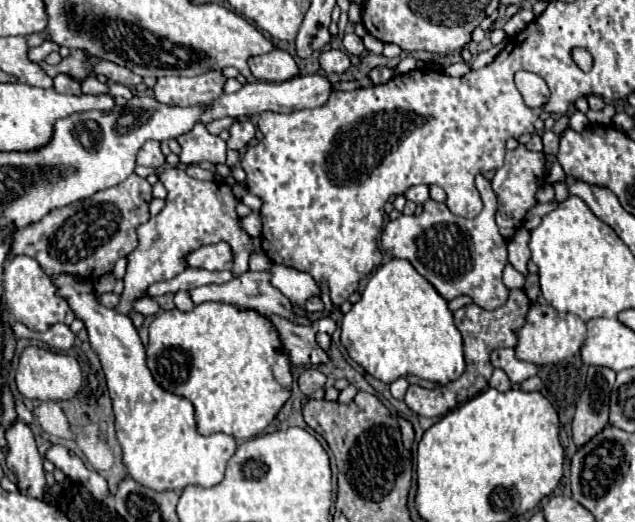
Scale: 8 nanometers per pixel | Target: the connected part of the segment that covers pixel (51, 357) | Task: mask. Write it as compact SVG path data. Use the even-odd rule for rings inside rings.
M28 346L18 362L16 368L16 386L22 396L30 400L72 400L82 386L82 370L74 356L64 352L54 352L50 348Z

